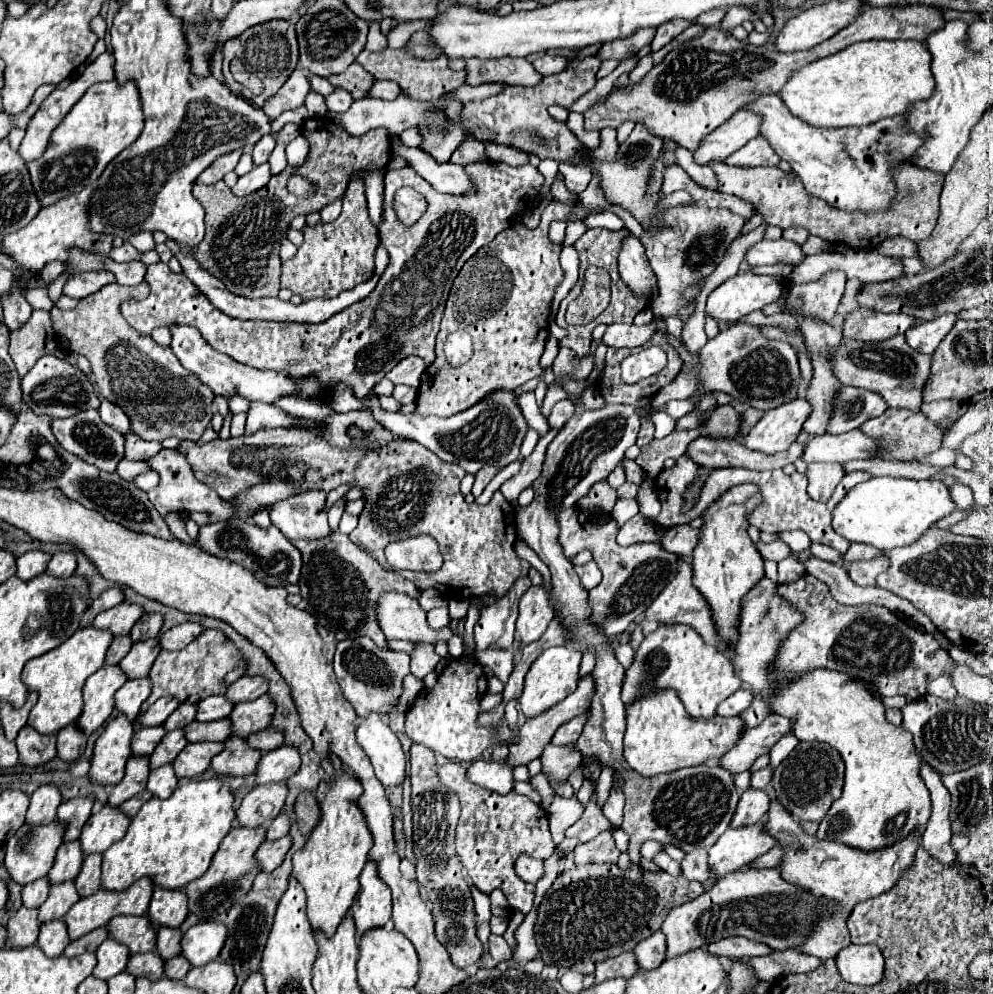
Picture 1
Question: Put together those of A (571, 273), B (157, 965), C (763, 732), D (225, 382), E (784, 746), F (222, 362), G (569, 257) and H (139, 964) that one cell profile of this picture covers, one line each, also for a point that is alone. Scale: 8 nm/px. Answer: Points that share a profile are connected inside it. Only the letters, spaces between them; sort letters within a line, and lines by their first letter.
A G
B H
C
D F
E

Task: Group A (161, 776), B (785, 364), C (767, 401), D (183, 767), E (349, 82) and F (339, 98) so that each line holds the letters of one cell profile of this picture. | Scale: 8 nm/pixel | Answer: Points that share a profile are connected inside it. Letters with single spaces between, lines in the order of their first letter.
A
B C
D
E
F

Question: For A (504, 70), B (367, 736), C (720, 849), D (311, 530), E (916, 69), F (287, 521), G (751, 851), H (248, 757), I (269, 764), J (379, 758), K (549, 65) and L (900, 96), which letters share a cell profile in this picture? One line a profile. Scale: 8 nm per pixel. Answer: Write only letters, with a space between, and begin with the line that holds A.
A
B J
C G
D F
E L
H
I
K

